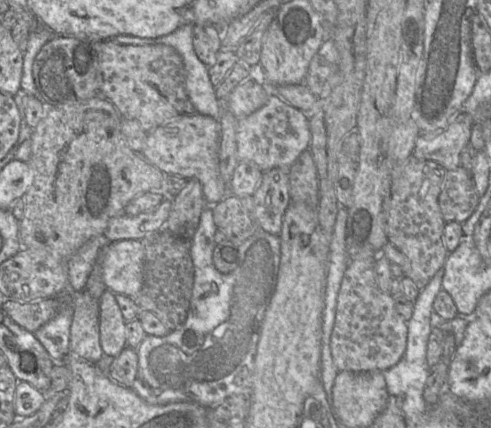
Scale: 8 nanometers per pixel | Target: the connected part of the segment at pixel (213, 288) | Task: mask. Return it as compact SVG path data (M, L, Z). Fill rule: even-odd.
M206 206L201 213L199 225L190 241L190 255L194 267L194 284L187 318L182 325L180 325L177 329L170 331L165 336L154 336L146 334L144 339L136 349L138 355L138 370L131 389L135 391L140 398L142 398L149 404L164 405L175 402L194 402L206 408L213 408L221 404L227 397L230 397L232 395L250 395L255 370L254 357L257 350L257 344L260 338L260 332L265 311L274 292L280 266L280 237L279 235L270 234L264 231L262 228L258 228L238 247L237 267L228 274L222 274L215 268L212 259L213 250L216 245L214 242L214 234L216 230L217 226L215 225L213 220L212 208ZM237 376L240 376L243 379L243 382L241 384L237 384L235 382Z

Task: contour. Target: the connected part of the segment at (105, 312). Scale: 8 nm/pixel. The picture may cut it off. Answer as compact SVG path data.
M106 289L99 300L99 340L105 355L116 357L126 346L126 321L115 299Z

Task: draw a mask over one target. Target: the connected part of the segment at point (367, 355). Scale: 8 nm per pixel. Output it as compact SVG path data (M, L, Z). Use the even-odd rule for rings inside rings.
M366 252L349 261L337 296L335 323L330 338L333 362L341 371L385 371L403 357L407 345L407 322L395 309L392 295L379 289L374 265L382 254Z

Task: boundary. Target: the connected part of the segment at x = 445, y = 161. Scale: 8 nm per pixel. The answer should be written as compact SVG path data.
M459 112L449 125L435 136L419 136L412 155L419 160L432 160L447 171L459 166L460 154L470 143L473 119L467 112Z

